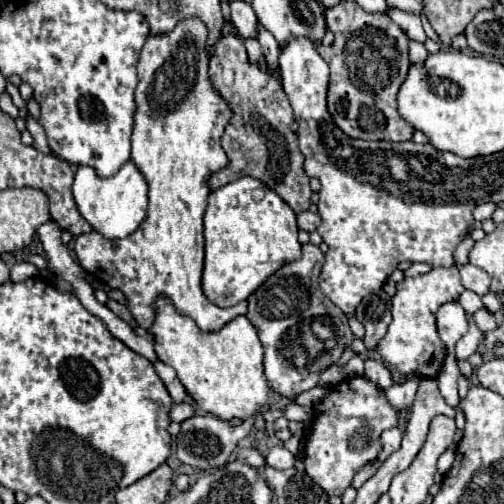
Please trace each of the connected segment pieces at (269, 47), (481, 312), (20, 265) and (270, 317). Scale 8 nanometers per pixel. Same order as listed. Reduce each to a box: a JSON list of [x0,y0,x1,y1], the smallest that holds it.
[[259,26,279,72],[471,308,497,332],[11,262,39,282],[247,244,353,400]]

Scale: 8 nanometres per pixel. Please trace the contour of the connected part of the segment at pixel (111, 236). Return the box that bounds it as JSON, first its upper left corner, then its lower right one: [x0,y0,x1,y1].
[71,162,147,240]

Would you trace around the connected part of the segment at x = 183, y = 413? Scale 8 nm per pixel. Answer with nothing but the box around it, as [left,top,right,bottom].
[169,402,195,422]

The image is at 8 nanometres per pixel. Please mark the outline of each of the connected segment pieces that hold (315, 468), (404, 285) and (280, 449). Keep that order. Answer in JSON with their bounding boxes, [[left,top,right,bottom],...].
[[305,376,399,494],[377,266,463,378],[267,446,295,470]]

